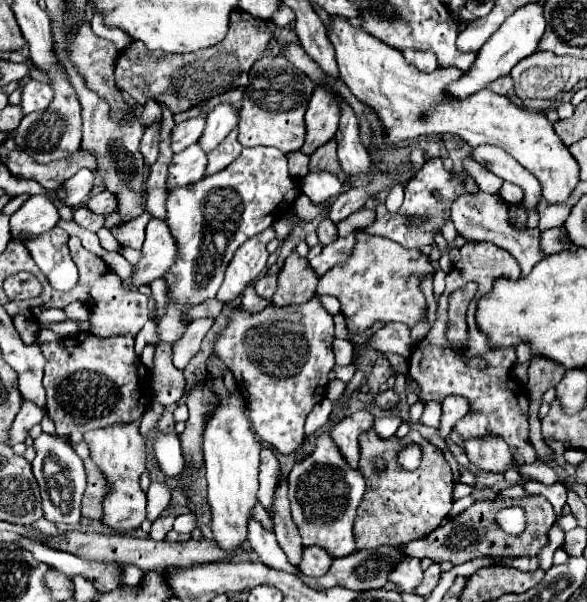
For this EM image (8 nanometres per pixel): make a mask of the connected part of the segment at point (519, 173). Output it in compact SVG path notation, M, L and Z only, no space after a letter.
M480 145L470 151L470 157L484 165L488 171L498 175L504 181L510 181L514 185L520 185L524 189L524 207L530 211L536 211L536 203L542 197L540 183L528 173L516 159L506 155L506 151L500 151L496 147Z

